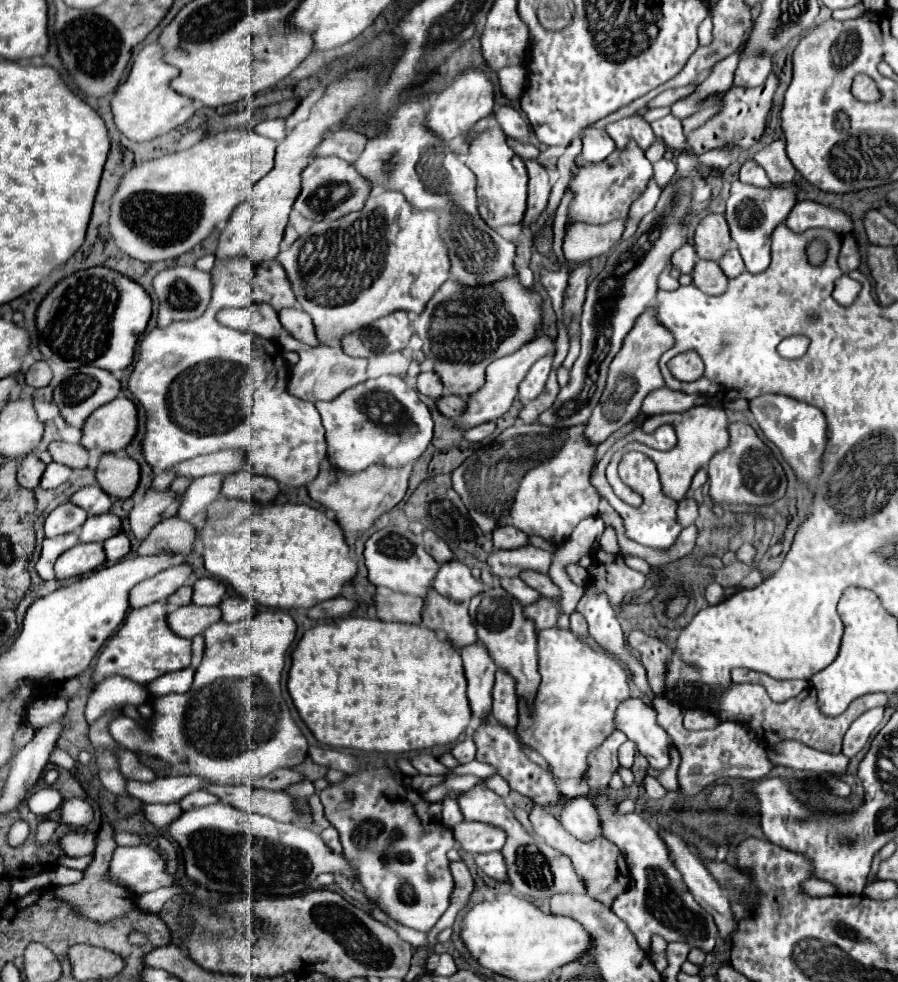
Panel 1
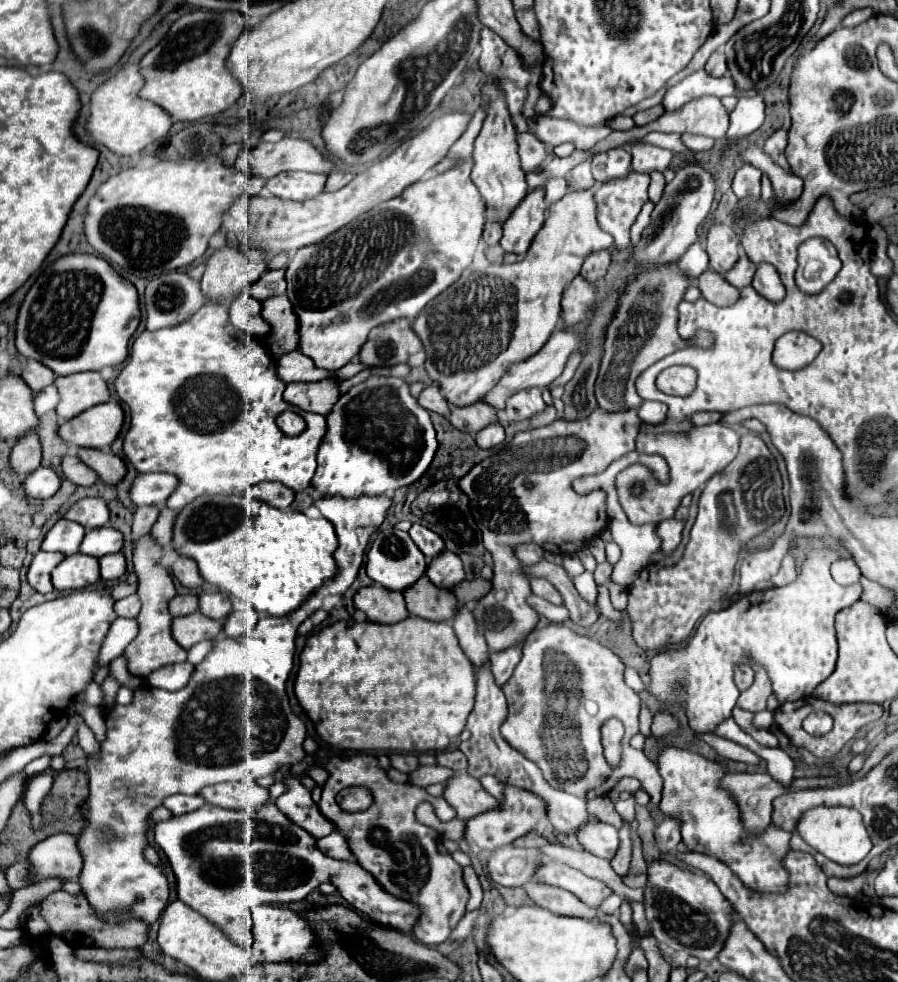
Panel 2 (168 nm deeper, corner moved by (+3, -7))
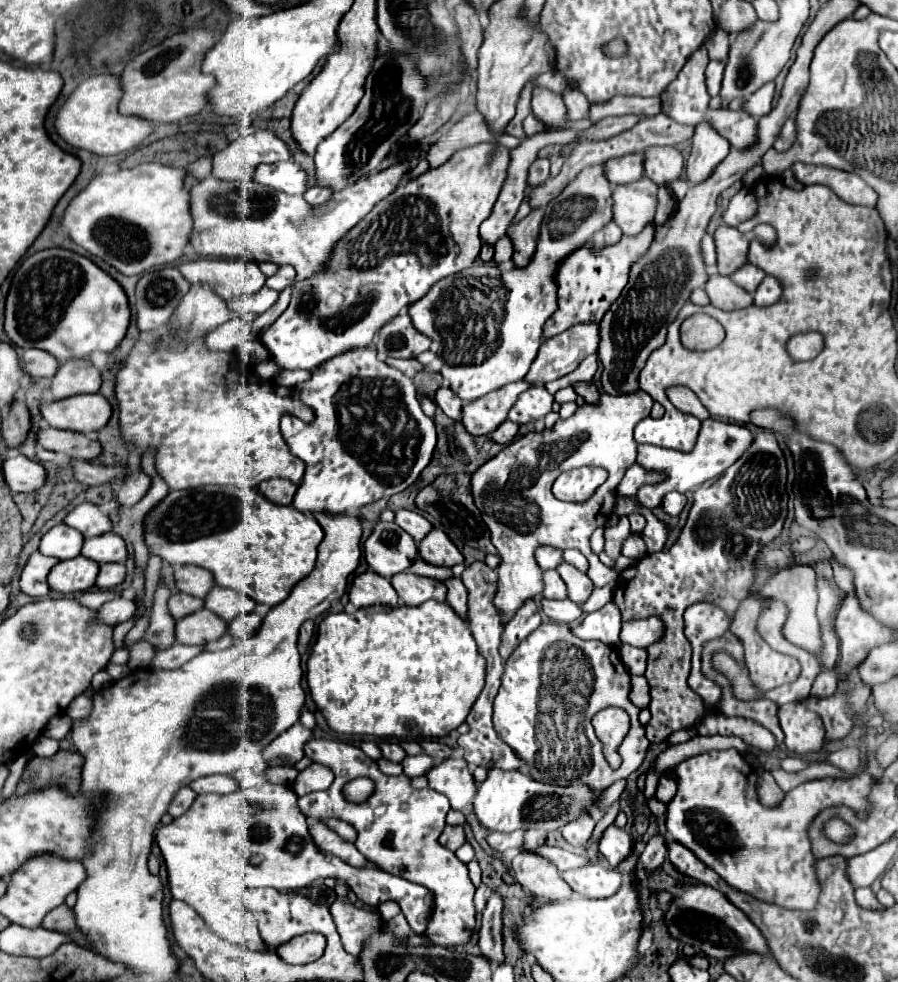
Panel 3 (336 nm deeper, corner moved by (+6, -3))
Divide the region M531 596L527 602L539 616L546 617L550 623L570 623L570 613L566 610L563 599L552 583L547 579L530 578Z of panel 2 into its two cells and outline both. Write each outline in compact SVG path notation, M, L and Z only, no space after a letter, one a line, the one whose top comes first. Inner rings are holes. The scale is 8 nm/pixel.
M530 578L530 590L532 590L532 594L546 599L546 601L553 603L553 605L560 606L563 604L563 599L559 591L547 579Z
M531 594L531 596L528 597L527 602L529 602L530 607L533 607L534 611L537 611L539 616L546 617L552 624L570 623L570 613L566 610L564 604L561 604L560 606L553 605L553 603L549 603L546 599L534 594Z

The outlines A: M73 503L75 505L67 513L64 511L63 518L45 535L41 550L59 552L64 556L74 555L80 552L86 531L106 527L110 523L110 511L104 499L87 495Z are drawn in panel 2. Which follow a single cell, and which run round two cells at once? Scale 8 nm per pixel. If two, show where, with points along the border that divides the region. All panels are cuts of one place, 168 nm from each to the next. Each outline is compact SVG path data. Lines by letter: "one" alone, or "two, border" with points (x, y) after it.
A: two, border (63, 517), (78, 522), (86, 530)

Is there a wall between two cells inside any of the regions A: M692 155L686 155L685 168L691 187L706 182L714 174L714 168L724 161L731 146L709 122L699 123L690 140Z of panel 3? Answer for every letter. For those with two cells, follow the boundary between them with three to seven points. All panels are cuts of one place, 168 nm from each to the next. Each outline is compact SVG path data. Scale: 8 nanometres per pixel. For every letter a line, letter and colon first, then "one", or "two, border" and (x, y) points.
A: one

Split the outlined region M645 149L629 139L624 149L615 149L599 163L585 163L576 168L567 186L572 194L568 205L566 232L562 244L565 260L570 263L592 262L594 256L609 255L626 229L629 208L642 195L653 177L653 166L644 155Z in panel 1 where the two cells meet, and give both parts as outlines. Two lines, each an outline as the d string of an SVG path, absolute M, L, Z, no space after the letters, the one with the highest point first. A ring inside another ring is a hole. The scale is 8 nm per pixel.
M629 139L624 149L615 149L611 156L599 163L585 163L576 168L567 186L572 194L572 201L568 205L567 224L583 222L590 225L600 225L611 220L629 217L629 208L642 195L647 182L653 177L653 166L644 155L645 149Z
M629 217L600 225L577 221L568 225L562 244L565 260L574 264L592 262L590 258L600 254L606 257L621 241L628 220Z

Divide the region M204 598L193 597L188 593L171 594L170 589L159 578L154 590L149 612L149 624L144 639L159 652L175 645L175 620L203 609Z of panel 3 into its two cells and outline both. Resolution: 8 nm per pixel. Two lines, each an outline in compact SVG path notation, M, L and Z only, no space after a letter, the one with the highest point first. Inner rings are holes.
M160 577L154 590L153 602L149 612L149 624L143 637L152 644L157 652L175 645L175 619L170 615L167 606L170 596L170 589Z
M175 593L171 594L168 598L168 610L170 610L170 615L174 617L175 620L182 619L186 615L191 615L192 613L203 609L204 598L193 597L193 595L188 595L188 593Z

